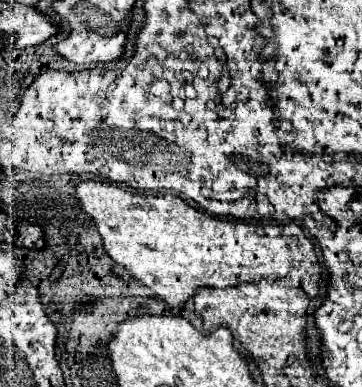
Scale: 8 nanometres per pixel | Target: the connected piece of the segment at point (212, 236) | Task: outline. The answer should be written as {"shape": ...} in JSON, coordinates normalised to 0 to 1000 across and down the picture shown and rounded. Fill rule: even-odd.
{"shape":[[[227,468],[210,481],[210,506],[227,525],[227,540],[260,566],[287,643],[298,659],[337,690],[359,700],[370,721],[414,742],[436,767],[448,767],[470,793],[508,788],[541,762],[547,742],[646,742],[663,731],[713,731],[724,721],[790,716],[812,690],[829,705],[840,752],[867,773],[884,736],[884,680],[867,649],[862,623],[818,576],[790,581],[707,581],[707,576],[630,576],[608,571],[591,556],[525,535],[508,514],[475,499],[370,499],[337,483],[293,478],[282,468]]]}

